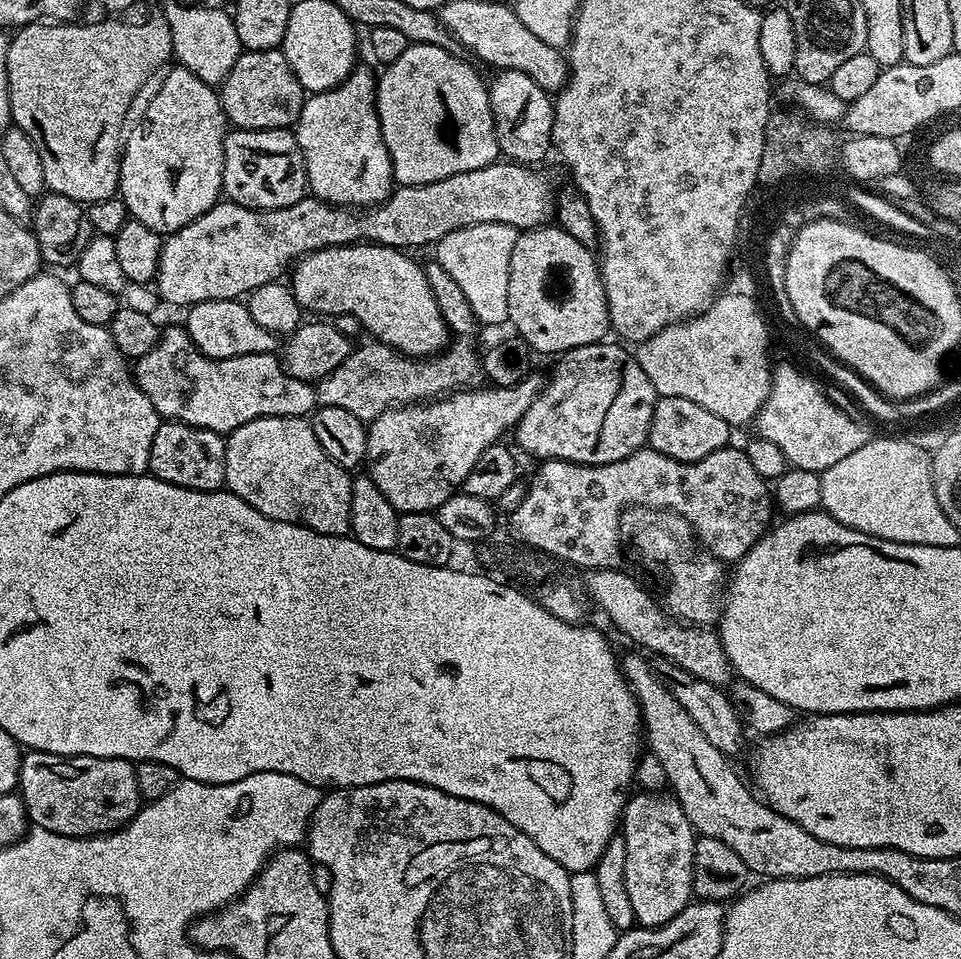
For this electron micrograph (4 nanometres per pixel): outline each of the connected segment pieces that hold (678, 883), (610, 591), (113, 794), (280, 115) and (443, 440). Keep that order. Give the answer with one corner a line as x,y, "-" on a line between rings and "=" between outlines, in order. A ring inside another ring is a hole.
645,791
639,795
629,799
622,817
622,835
626,842
626,891
634,906
637,925
641,928
657,928
670,922
670,918
677,916
693,899
692,859
698,836
675,796
=
619,567
585,571
582,588
587,599
608,615
613,626
622,635
629,636
636,644
641,644
645,653
652,652
653,657
661,656
674,662
682,670
694,674
694,678
717,686
727,685
733,679
734,673
724,647
720,644
719,635
707,627
689,626
677,620
659,603
656,605
634,577
620,571
=
25,751
20,762
18,792
24,802
24,811
35,827
63,836
87,838
114,832
130,823
142,807
133,761
118,758
55,756
49,752
=
280,48
253,52
244,50
230,72
225,75
223,83
219,85
218,95
225,121
237,129
249,132
261,132
267,128
291,129
296,119
300,117
300,111
306,99
303,86
298,82
298,78
294,78
294,70
290,70
290,62
286,62
=
525,375
514,388
495,386
476,386
471,390
451,393
447,398
437,398
418,404
405,404
399,408
387,408
378,419
367,425
366,475
386,494
386,502
394,506
397,513
429,512
446,502
446,498
455,496
464,487
466,474
474,467
474,462
491,444
497,443
504,431
515,429
516,423
526,414
530,402
544,387
545,377

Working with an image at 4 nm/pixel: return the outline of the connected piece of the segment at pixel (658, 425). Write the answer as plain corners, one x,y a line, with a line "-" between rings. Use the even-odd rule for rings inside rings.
664,397
657,399
654,418
650,422
647,447
666,454
678,462
698,462
714,450
729,447
733,429
718,415
687,398

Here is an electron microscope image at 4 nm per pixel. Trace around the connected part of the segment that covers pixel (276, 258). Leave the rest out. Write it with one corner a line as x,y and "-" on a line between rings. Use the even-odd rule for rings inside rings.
497,162
438,182
397,187
388,199
367,211
328,204
311,194
294,202
294,206
269,212
221,202
161,243
154,289
166,303
183,306
203,300
240,300
258,286
279,281
284,271
285,275
309,252
333,248
335,244
368,241
413,250
423,244
435,246
446,234
471,224
505,224
517,230
538,228
553,219
557,201
554,192
552,196
551,182
536,171
535,167
515,162

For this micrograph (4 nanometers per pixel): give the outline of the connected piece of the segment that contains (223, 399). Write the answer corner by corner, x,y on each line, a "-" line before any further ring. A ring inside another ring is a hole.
200,352
188,364
196,376
196,392
188,400
188,424
227,434
246,422
267,416
307,417
317,407
316,389
309,381
290,376
276,352
242,354
212,360

